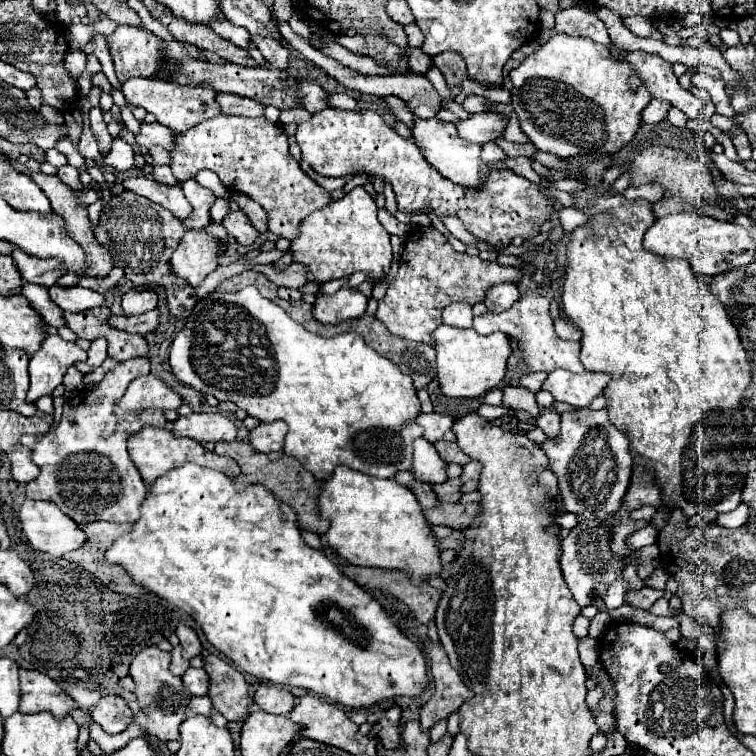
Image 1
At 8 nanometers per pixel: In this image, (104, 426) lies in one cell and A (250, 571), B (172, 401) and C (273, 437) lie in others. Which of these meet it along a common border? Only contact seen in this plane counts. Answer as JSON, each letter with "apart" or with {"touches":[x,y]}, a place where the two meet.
{"A":{"touches":[140,506]},"B":{"touches":[138,409]},"C":"apart"}

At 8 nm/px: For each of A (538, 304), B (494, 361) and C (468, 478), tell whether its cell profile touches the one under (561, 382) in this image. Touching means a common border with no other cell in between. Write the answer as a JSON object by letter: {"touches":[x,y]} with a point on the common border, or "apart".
{"A":{"touches":[566,370]},"B":"apart","C":"apart"}

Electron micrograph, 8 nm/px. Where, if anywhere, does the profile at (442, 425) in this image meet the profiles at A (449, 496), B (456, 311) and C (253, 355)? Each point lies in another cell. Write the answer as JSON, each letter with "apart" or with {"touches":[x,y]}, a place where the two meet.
{"A":"apart","B":"apart","C":{"touches":[419,424]}}

